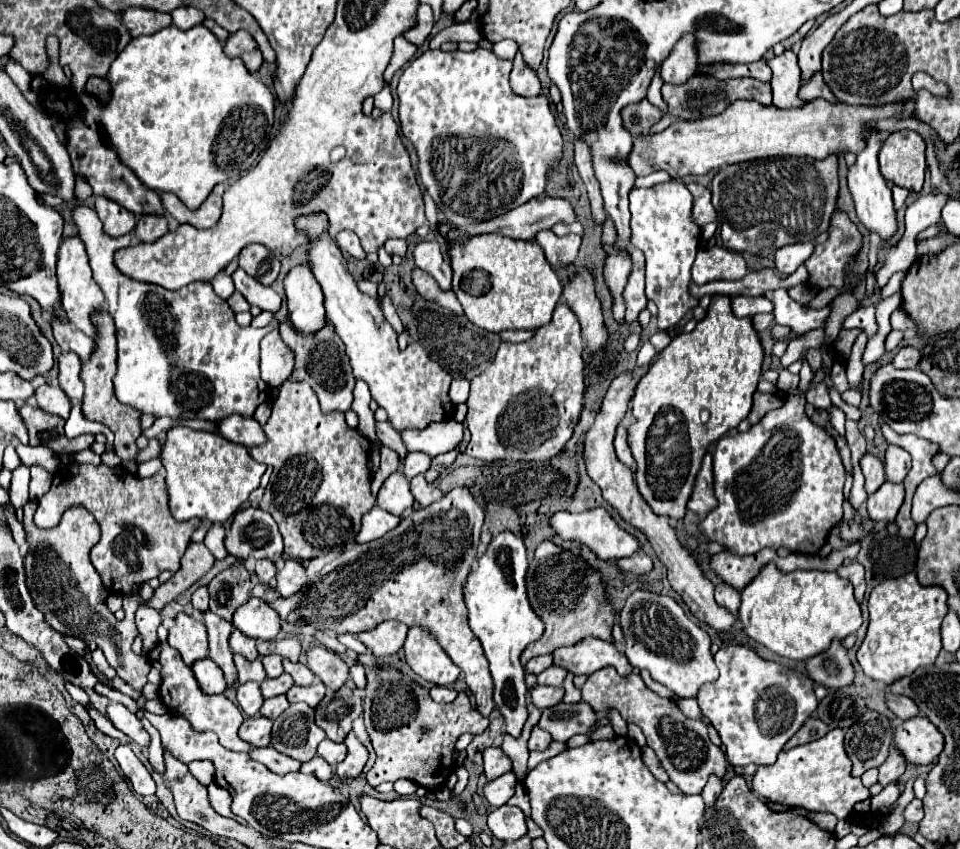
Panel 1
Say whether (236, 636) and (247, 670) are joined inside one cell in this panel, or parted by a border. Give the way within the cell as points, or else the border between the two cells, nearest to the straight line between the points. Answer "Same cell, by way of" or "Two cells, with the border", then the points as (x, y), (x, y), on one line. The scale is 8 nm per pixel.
Two cells, with the border (234, 654), (242, 655), (243, 657), (249, 659), (249, 661), (254, 661), (255, 659), (260, 658)

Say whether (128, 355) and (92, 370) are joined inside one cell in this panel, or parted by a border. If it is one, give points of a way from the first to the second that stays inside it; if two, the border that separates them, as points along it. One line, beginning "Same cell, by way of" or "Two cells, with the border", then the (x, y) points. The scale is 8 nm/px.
Two cells, with the border (113, 319), (118, 353), (116, 360), (116, 375), (113, 381), (115, 384), (115, 395), (117, 396), (117, 399), (119, 399), (120, 402)

